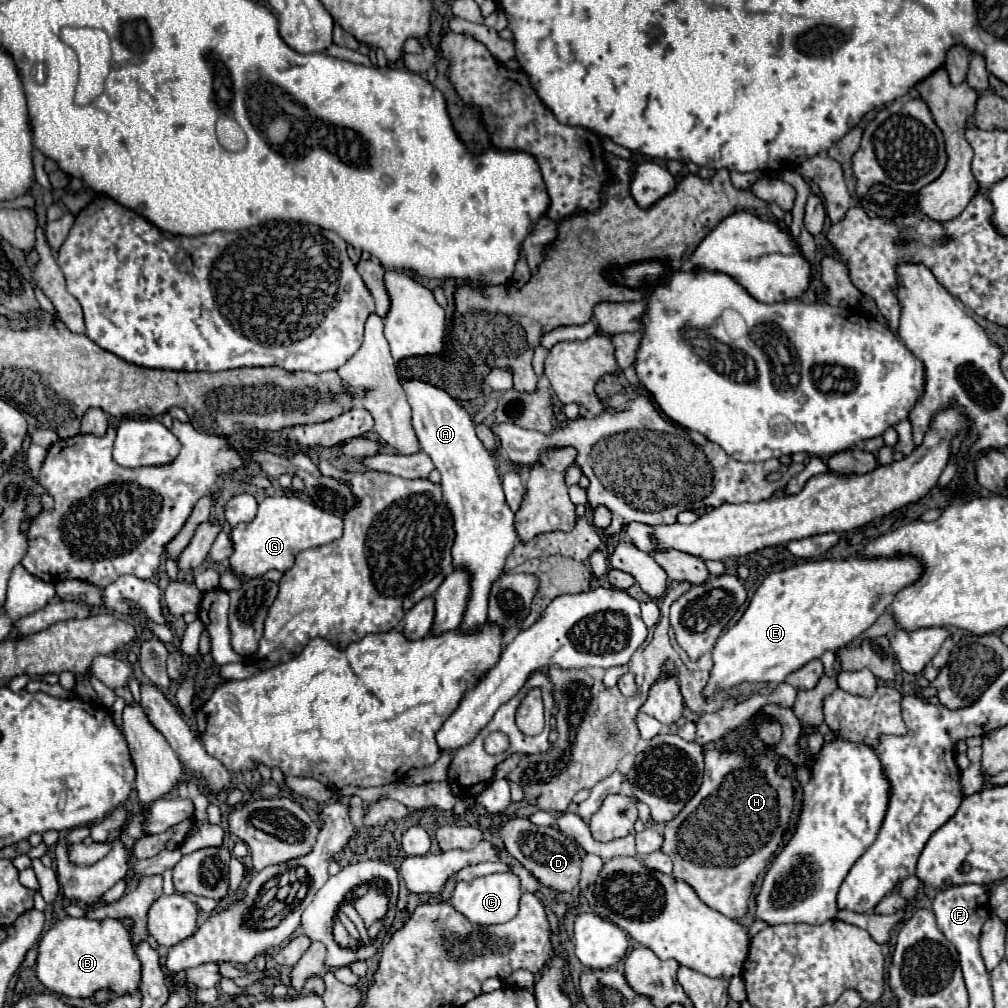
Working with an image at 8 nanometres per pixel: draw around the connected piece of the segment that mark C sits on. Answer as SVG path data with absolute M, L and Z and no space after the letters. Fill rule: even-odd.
M505 871L505 873L493 873L493 875L457 883L453 897L451 897L451 905L459 913L467 915L467 919L471 919L471 923L495 925L495 923L505 923L517 915L519 899L521 899L519 877L513 871Z

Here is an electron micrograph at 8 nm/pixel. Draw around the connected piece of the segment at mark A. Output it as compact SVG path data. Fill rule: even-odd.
M421 381L403 383L407 401L411 405L413 427L421 449L433 459L435 467L441 471L443 499L451 507L455 519L455 543L451 549L453 565L467 567L471 571L471 597L461 621L465 631L475 631L487 621L487 597L493 581L503 573L503 563L511 553L517 529L513 525L513 511L509 509L503 487L497 481L497 469L491 453L479 443L471 415L465 407L451 399L445 391L431 387Z

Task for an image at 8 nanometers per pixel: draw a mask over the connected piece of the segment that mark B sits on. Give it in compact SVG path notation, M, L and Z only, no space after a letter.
M63 917L59 919L39 941L39 957L37 957L37 979L53 993L65 997L91 997L95 991L111 991L115 995L135 993L141 983L141 961L135 953L129 931L119 919L75 919Z

